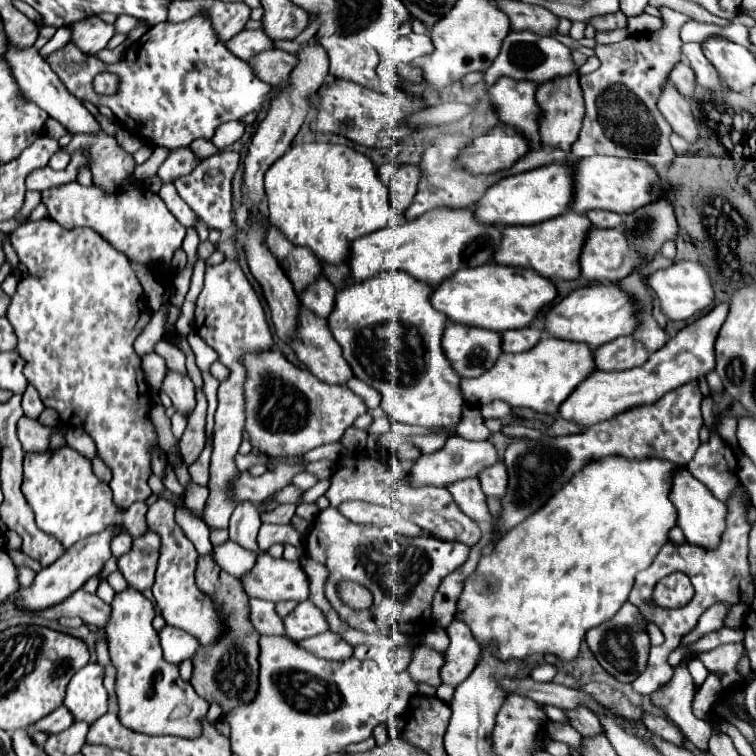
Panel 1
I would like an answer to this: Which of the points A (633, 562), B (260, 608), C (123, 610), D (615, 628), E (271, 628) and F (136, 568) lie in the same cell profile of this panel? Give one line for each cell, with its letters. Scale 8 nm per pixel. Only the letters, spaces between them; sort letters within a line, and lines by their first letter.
A
B E
C
D
F

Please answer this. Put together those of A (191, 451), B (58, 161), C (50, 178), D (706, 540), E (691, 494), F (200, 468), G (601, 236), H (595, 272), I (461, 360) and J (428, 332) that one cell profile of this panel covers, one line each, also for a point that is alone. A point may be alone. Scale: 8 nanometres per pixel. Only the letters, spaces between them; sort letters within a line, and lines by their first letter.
A
B
C
D E
F
G H
I
J

